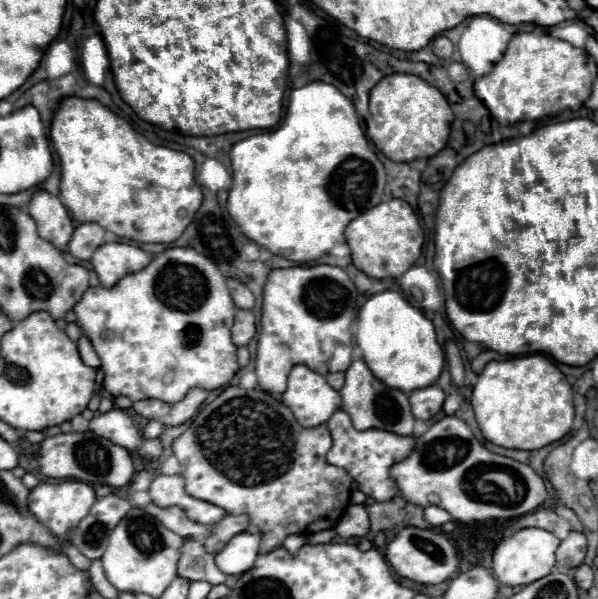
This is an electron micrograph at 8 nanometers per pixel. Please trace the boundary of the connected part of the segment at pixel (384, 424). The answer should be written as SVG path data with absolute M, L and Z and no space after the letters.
M357 360L347 368L345 386L339 390L339 394L343 398L341 408L351 416L355 430L379 428L379 430L387 430L387 432L393 432L393 434L399 434L399 436L411 436L413 434L415 418L411 414L407 394L401 392L401 390L393 390L393 388L385 386L383 382L379 382L371 374L371 370L365 366L363 360Z

